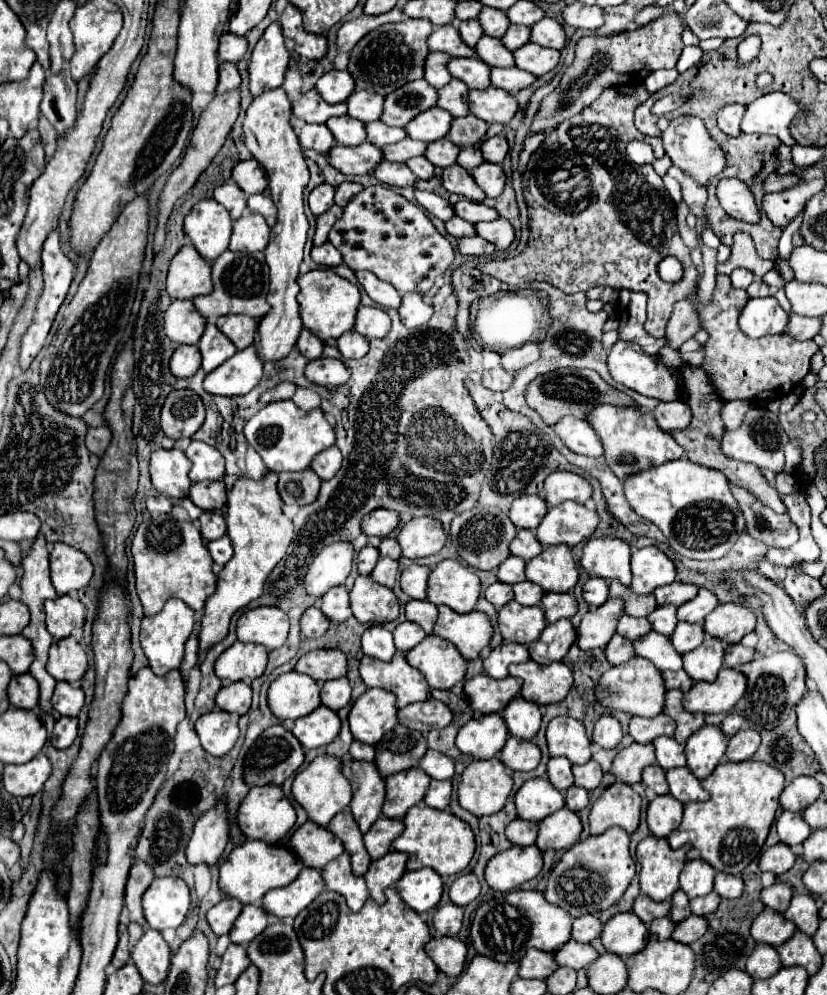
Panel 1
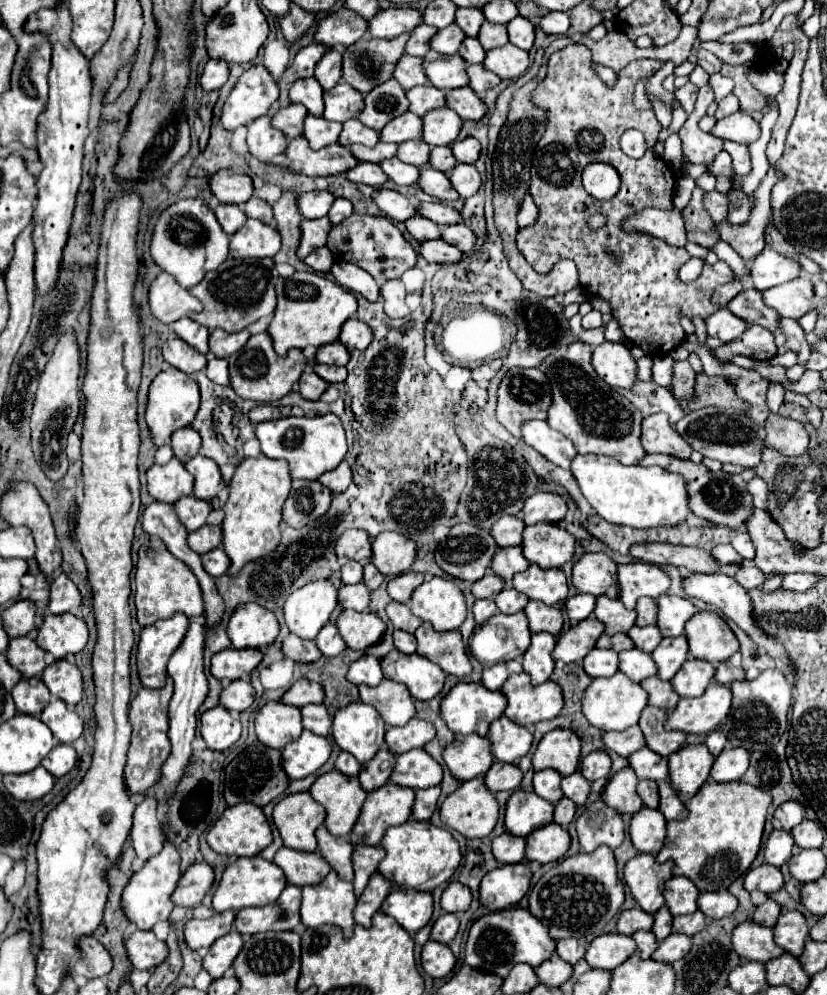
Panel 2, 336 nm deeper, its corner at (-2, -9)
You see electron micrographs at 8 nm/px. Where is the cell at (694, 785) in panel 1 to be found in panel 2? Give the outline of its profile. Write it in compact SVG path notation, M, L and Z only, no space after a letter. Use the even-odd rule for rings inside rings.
M660 782L660 812L666 816L666 820L682 820L688 816L688 808L668 782Z

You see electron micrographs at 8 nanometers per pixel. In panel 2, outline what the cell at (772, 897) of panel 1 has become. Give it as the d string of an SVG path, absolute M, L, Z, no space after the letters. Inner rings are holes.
M768 898L762 906L758 906L758 908L756 908L756 912L754 912L754 922L756 922L756 924L762 924L762 926L768 926L768 928L772 928L772 926L776 924L778 916L780 916L780 910L782 910L782 908L780 908L780 904Z

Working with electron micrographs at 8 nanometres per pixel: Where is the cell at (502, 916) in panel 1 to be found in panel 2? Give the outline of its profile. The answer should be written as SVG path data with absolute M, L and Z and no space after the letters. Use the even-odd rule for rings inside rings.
M514 906L490 912L472 924L464 948L464 964L506 978L512 966L526 962L532 968L536 968L544 960L548 960L554 954L554 950L556 950L556 940L550 938L548 928L542 926L542 922L538 922L538 918L530 914L530 910Z

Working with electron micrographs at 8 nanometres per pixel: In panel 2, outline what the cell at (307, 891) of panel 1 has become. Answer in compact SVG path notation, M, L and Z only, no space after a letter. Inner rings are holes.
M288 884L274 904L260 908L244 908L236 914L234 928L240 934L256 934L268 930L296 930L300 926L300 888Z

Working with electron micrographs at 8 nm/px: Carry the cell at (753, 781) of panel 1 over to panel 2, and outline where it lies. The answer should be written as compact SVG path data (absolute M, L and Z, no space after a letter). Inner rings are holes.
M708 780L688 802L688 818L668 822L668 836L656 860L674 860L674 876L690 878L700 892L726 892L754 862L762 844L770 804L772 796L742 780L726 784Z

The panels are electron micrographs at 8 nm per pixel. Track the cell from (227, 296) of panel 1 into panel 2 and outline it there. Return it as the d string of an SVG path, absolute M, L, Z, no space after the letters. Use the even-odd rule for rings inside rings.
M272 258L262 260L224 260L216 270L208 272L200 284L190 288L190 292L204 304L202 312L192 312L188 318L200 322L208 330L222 328L226 332L240 332L248 324L268 316L276 308L276 280L278 272Z

